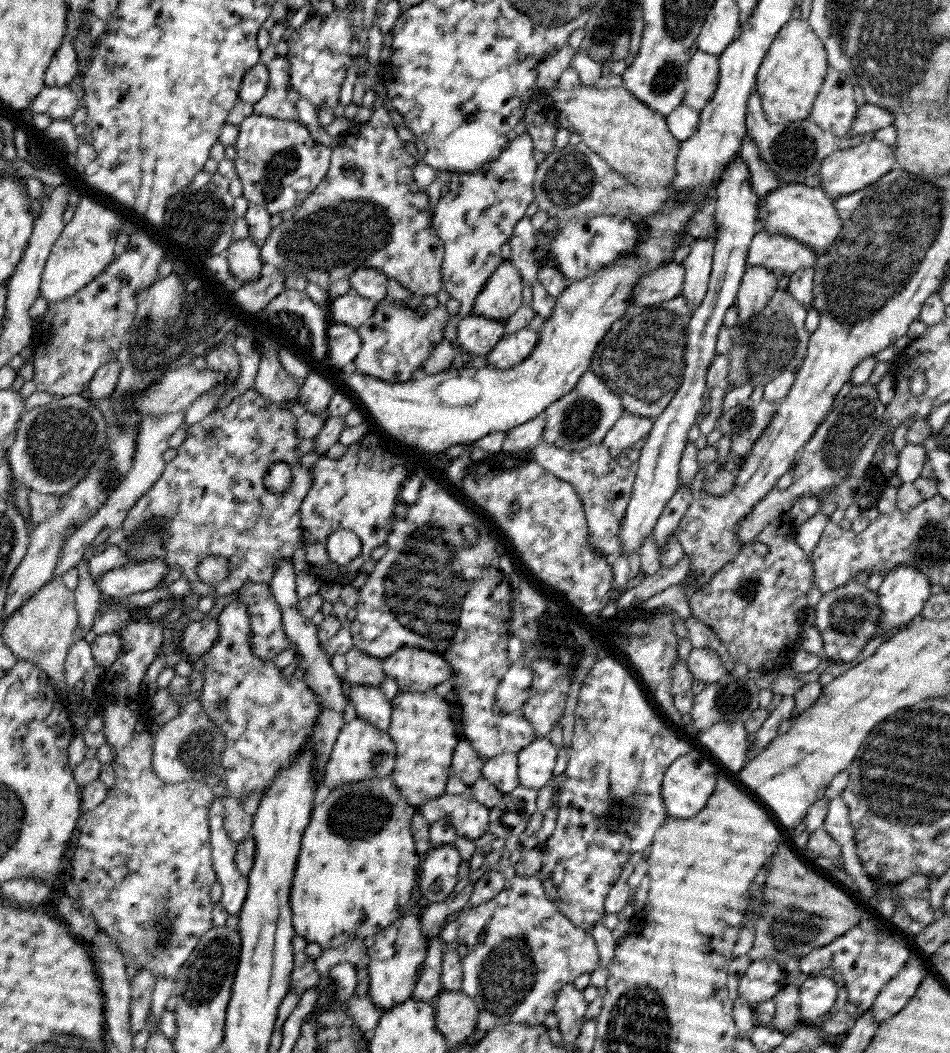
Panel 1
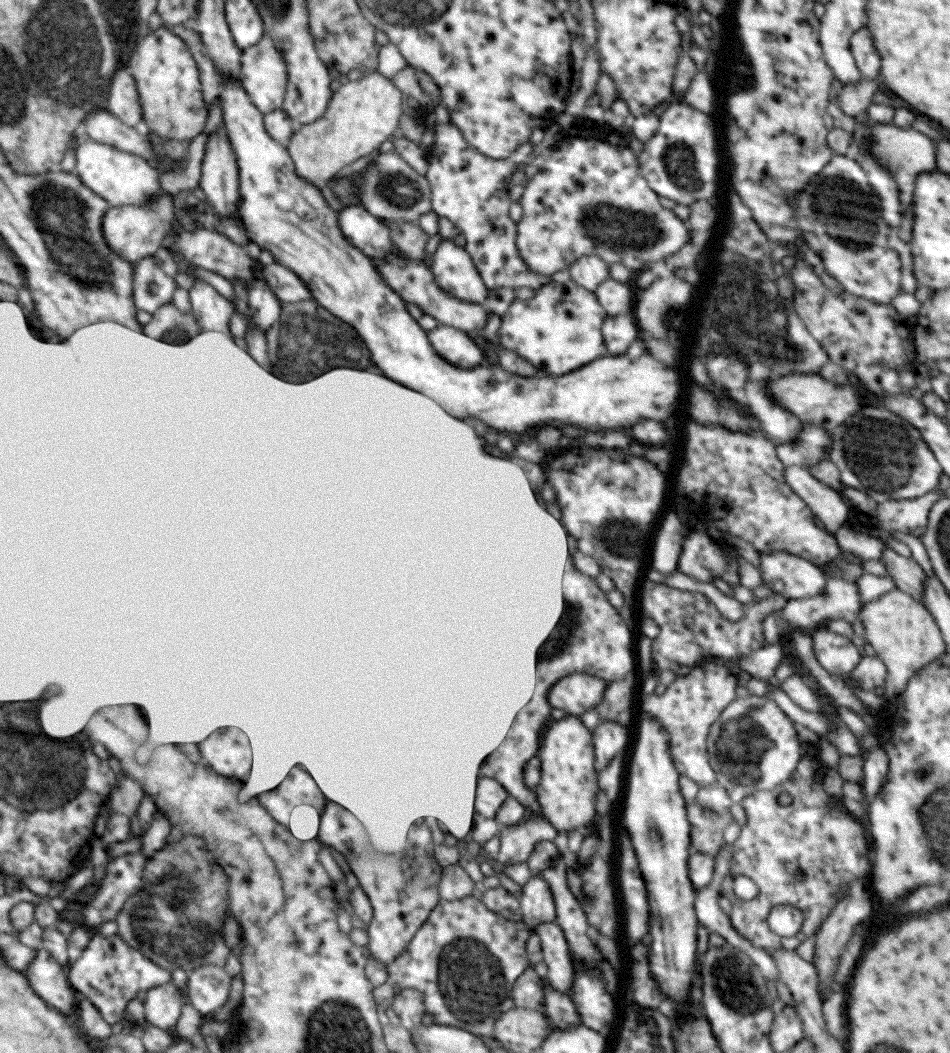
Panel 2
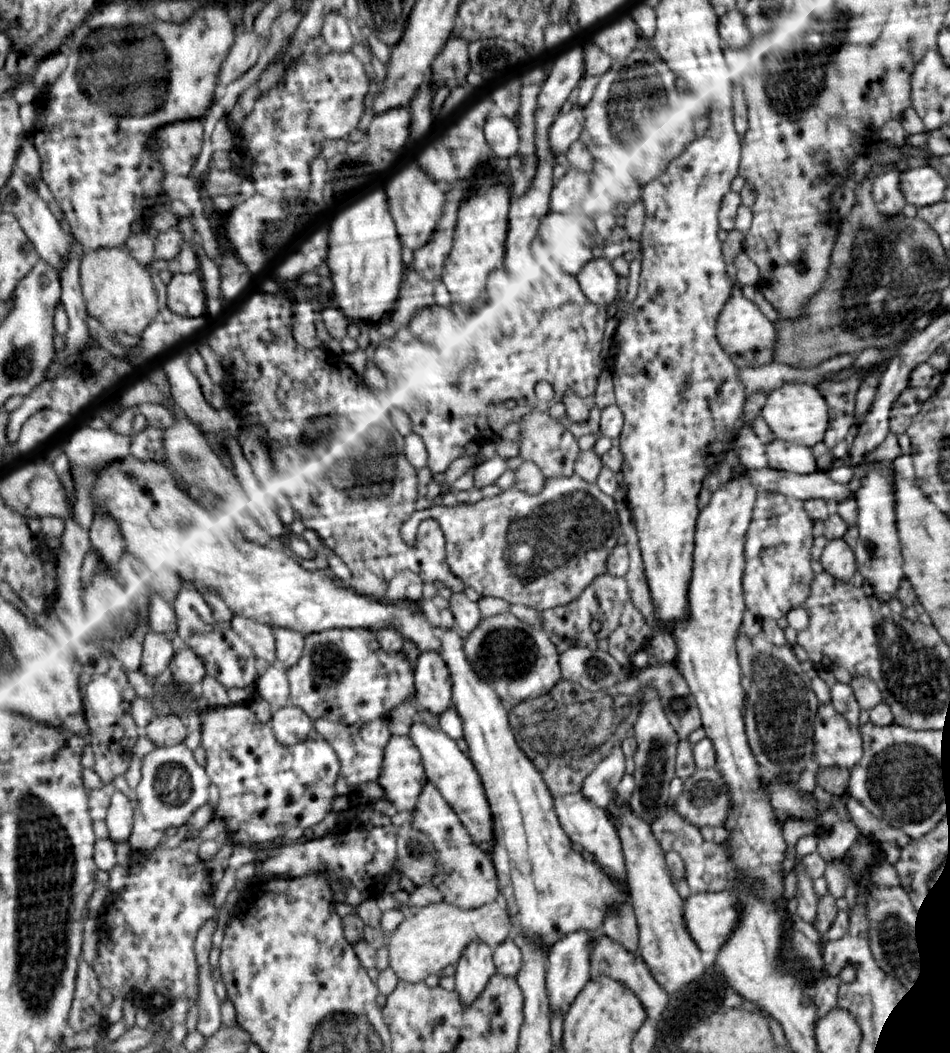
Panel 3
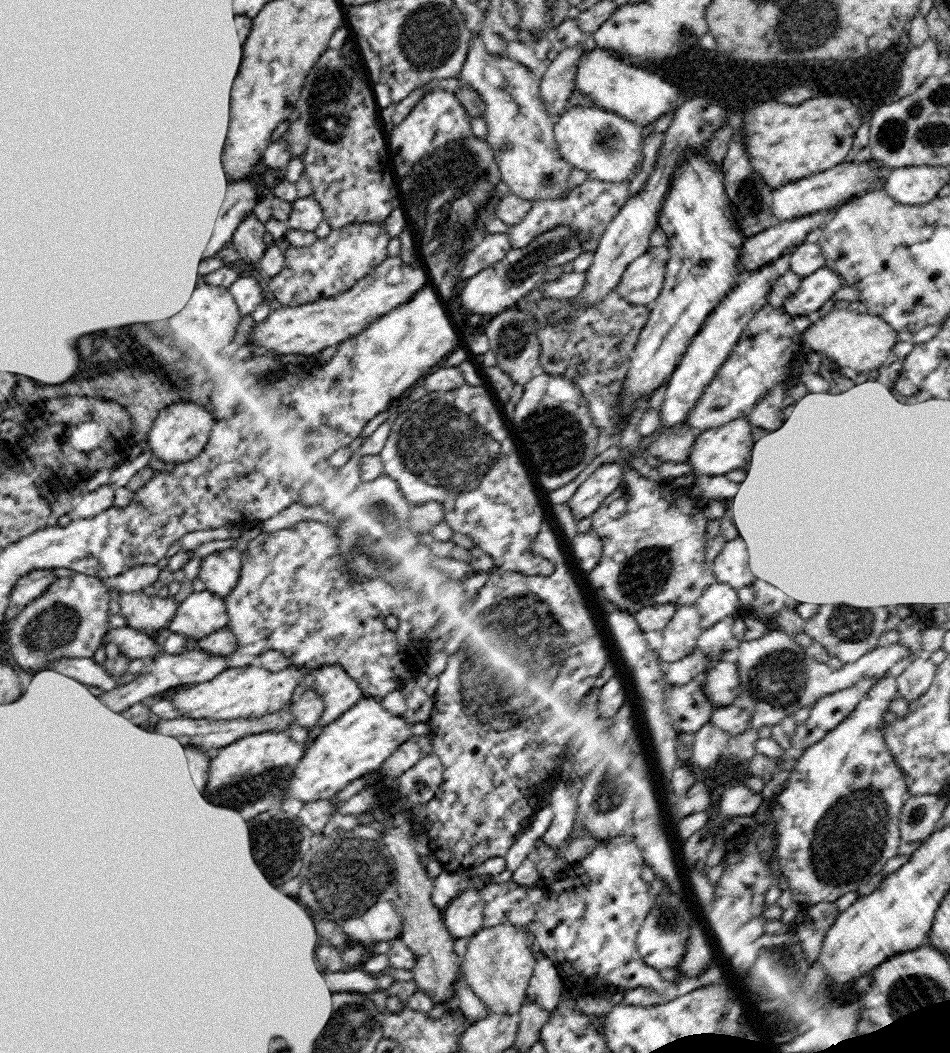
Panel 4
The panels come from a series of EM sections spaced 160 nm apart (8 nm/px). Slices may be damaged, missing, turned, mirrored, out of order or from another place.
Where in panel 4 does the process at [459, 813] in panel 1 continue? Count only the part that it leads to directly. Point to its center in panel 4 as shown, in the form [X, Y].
[134, 645]

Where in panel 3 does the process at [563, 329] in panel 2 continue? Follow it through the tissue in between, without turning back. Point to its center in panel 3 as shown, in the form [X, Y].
[342, 673]

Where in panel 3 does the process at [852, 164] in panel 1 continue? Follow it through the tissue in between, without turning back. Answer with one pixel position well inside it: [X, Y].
[669, 954]

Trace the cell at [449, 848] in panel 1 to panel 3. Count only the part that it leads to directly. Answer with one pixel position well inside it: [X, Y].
[567, 126]

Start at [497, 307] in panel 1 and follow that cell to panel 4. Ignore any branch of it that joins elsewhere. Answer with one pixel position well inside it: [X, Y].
[718, 452]

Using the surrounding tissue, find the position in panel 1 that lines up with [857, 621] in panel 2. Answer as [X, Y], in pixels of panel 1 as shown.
[89, 615]

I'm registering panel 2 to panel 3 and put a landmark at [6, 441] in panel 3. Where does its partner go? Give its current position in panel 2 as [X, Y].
[947, 451]

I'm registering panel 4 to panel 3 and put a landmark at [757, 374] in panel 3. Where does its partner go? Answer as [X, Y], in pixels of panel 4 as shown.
[208, 383]

